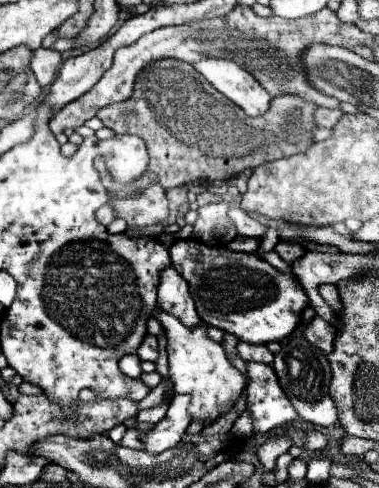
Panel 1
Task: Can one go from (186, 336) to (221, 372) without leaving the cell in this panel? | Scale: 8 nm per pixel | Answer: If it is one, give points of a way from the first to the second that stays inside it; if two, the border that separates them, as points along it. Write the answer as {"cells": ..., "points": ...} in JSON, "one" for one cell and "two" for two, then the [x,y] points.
{"cells":"one","points":[[217,354]]}

